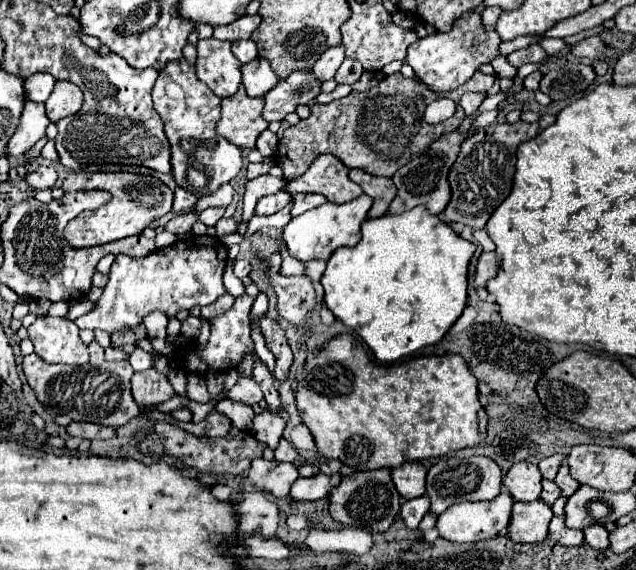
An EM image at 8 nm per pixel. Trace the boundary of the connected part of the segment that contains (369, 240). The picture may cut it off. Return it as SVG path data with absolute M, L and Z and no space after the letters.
M414 207L410 211L404 211L400 215L382 215L382 217L376 217L376 219L366 219L362 223L362 239L356 247L340 247L330 259L328 259L328 267L324 271L324 277L322 277L322 285L324 285L324 303L326 307L348 327L356 329L358 335L364 339L365 343L372 349L376 359L382 361L382 363L394 363L414 351L418 351L420 347L426 347L426 345L434 345L438 343L446 333L448 329L456 323L456 319L462 315L462 312L466 306L466 297L468 297L468 265L470 265L470 259L476 251L476 245L462 239L460 235L456 235L452 231L450 225L446 225L440 217L434 217L428 213L426 207Z

